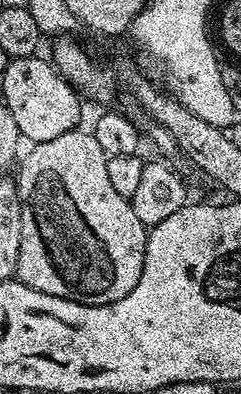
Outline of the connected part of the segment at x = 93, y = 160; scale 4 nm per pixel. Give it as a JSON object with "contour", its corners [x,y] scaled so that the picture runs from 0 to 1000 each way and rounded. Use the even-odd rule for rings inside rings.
{"contour":[[[320,325],[295,338],[232,343],[232,353],[154,360],[129,376],[141,381],[112,398],[104,391],[71,421],[95,574],[66,703],[149,739],[228,744],[237,754],[353,774],[444,774],[515,759],[515,749],[564,728],[598,678],[614,576],[564,556],[539,505],[469,480],[448,457],[444,398],[415,383],[386,335],[340,335]]]}

